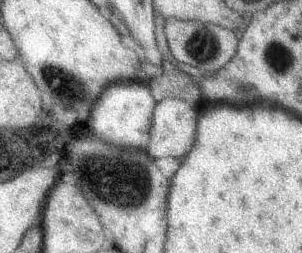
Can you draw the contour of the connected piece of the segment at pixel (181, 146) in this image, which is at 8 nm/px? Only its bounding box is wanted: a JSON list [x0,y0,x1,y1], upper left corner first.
[148,98,200,162]

